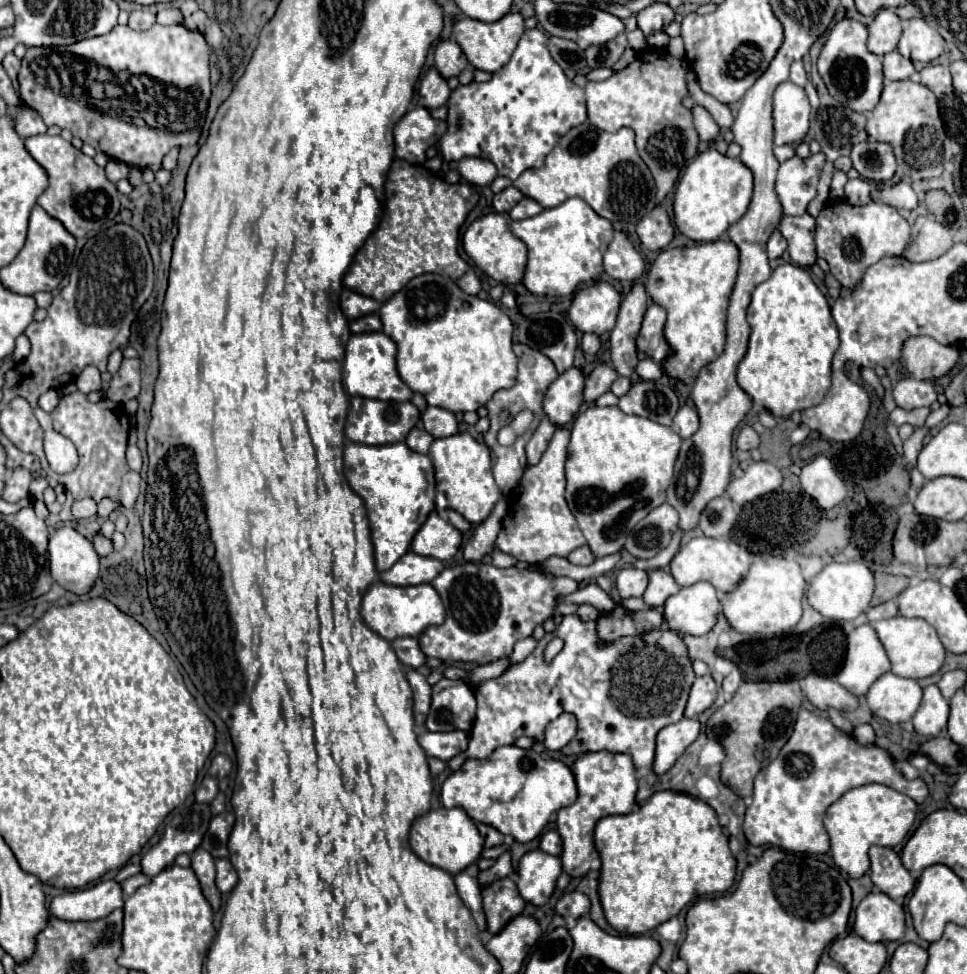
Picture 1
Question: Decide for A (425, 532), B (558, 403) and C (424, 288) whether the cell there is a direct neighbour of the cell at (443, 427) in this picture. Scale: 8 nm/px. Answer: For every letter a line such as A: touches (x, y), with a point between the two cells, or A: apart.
A: apart
B: apart
C: touches (444, 408)

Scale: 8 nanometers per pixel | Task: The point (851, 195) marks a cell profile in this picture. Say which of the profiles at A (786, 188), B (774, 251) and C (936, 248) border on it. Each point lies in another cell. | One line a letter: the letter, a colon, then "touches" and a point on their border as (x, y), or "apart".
A: apart
B: apart
C: apart

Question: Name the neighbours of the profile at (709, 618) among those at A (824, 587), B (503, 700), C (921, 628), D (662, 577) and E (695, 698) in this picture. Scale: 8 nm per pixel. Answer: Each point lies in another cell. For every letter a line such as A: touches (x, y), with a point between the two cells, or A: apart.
A: apart
B: touches (674, 631)
C: apart
D: touches (670, 596)
E: apart

